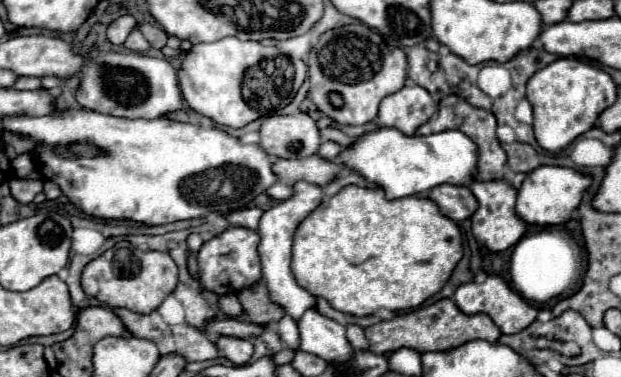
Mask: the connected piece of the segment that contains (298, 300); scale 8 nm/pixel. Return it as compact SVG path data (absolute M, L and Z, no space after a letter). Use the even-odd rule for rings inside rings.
M296 182L294 184L294 194L284 200L274 204L270 210L266 210L260 218L258 234L260 234L260 244L258 244L258 254L262 260L262 278L270 290L272 302L280 304L284 312L288 312L294 320L298 320L308 308L314 308L314 296L300 288L294 280L294 274L290 270L292 264L292 236L298 224L322 202L324 198L324 188L314 186L310 182Z

